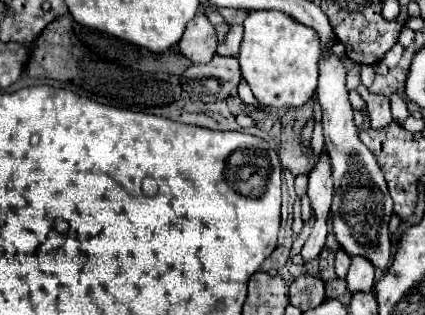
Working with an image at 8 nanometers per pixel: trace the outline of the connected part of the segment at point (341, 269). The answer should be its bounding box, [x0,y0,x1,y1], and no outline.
[334,250,350,280]

